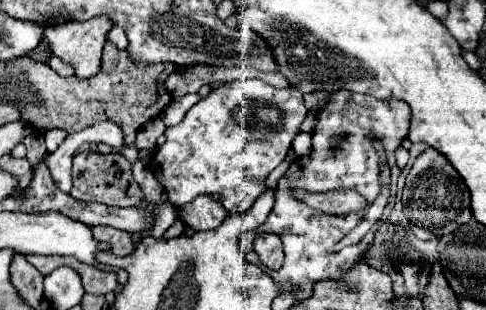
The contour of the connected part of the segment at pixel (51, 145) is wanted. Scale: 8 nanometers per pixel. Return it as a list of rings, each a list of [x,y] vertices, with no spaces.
[[[51,130],[51,132],[45,132],[45,142],[47,142],[47,152],[55,152],[59,148],[59,144],[65,140],[67,132],[63,130]]]

